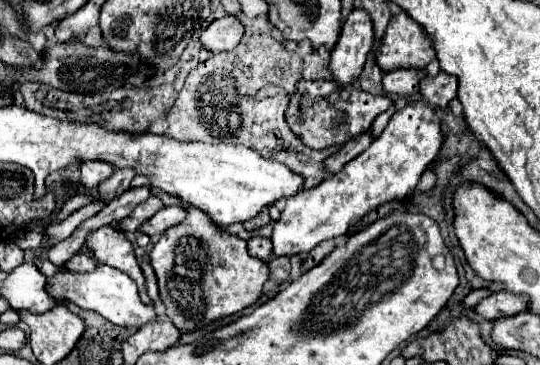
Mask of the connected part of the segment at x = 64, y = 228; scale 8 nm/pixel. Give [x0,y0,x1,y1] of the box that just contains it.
[46,199,104,244]

